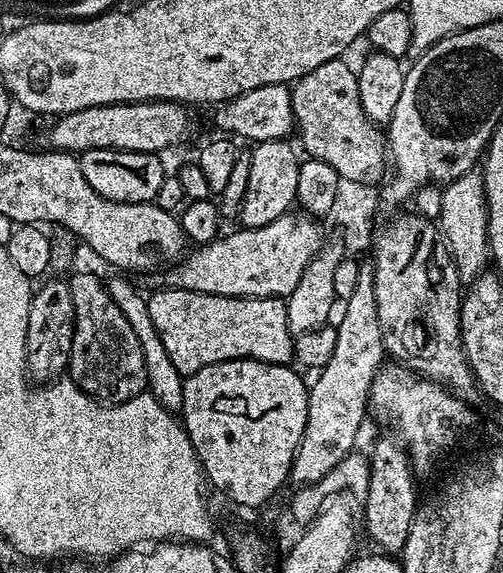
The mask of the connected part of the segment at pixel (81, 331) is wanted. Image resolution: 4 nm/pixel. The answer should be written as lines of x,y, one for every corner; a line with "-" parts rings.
75,274
67,279
76,317
67,368
73,387
105,404
125,402
145,393
148,381
144,353
134,328
130,328
130,320
122,316
103,281
99,282
92,274

